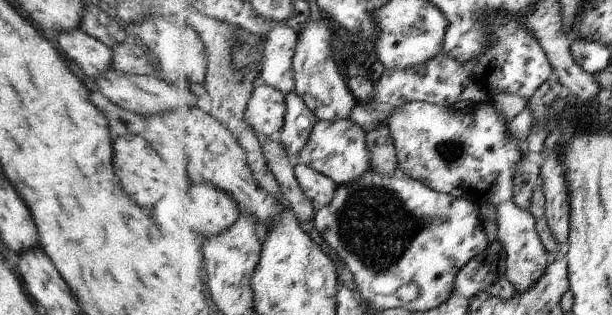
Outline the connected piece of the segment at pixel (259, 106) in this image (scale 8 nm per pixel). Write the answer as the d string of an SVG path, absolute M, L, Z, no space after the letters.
M264 82L254 90L248 110L248 121L261 136L279 137L288 118L288 96Z

